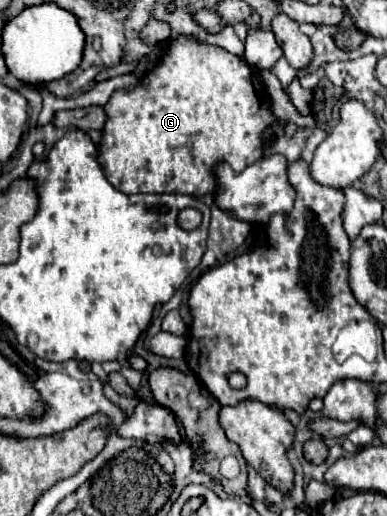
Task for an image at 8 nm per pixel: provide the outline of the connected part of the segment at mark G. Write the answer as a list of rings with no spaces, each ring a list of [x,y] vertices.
[[[178,37],[178,39],[172,41],[162,65],[158,65],[148,75],[146,83],[140,81],[132,89],[114,91],[110,101],[104,105],[104,111],[106,111],[106,123],[104,123],[102,141],[100,141],[100,147],[98,147],[98,161],[100,161],[100,167],[104,169],[104,175],[108,177],[108,181],[116,189],[120,189],[122,193],[182,193],[182,195],[194,195],[194,197],[216,193],[218,191],[218,181],[216,181],[216,173],[214,173],[216,165],[228,163],[234,171],[244,171],[248,165],[252,165],[258,159],[262,159],[264,151],[270,149],[274,145],[274,139],[276,139],[276,137],[266,137],[266,131],[268,131],[268,127],[272,123],[278,121],[274,117],[274,113],[272,113],[272,103],[270,103],[270,97],[268,97],[266,89],[262,87],[256,71],[244,59],[240,59],[240,57],[220,49],[220,47],[200,45],[200,43],[188,41],[184,37]]]

